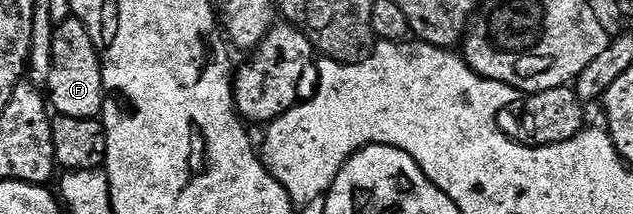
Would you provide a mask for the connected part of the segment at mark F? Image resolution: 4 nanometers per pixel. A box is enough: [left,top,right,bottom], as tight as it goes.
[45,16,105,118]

